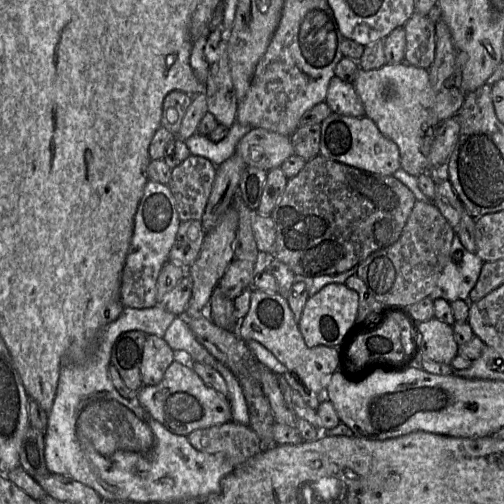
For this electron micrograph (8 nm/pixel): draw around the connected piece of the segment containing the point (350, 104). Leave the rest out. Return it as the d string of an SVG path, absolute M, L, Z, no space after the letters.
M336 76L329 82L324 102L336 114L352 117L362 117L365 114L364 106L353 84L346 83Z

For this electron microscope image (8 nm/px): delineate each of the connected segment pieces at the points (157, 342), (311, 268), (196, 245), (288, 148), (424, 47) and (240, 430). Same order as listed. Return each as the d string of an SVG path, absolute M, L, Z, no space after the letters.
M147 335L140 366L144 386L159 384L174 360L175 353L163 337Z
M321 155L316 156L312 160L306 162L302 170L295 177L288 180L279 202L272 211L271 218L275 224L276 241L274 251L271 253L270 257L264 258L274 258L287 265L295 275L300 275L307 278L338 276L339 274L358 266L373 252L387 248L394 244L400 238L415 202L416 198L411 190L392 175L384 176L376 173L370 173L337 161L330 160Z
M182 221L170 250L169 261L189 268L200 254L205 235L201 221Z
M254 128L240 139L235 154L243 159L247 167L257 167L268 172L280 167L294 155L294 150L290 136Z
M414 13L404 24L406 48L404 62L428 69L435 57L435 23L427 15Z
M232 420L220 426L194 430L187 437L196 450L207 454L222 454L234 467L266 448L251 427Z

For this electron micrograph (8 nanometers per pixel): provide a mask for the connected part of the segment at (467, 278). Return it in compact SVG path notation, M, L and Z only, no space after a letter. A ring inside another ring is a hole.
M455 233L448 260L444 266L435 288L428 296L432 301L443 298L448 302L468 300L470 291L475 286L484 261L476 254L469 252L462 245ZM462 252L460 263L454 261L454 254Z

